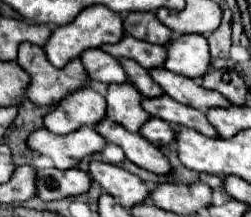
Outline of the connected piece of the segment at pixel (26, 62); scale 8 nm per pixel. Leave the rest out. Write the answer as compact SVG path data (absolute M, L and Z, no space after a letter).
M24 42L18 50L16 60L32 78L30 88L26 88L28 100L40 106L56 106L68 94L84 88L88 84L88 74L80 60L72 60L66 68L54 68L44 50L36 44Z

